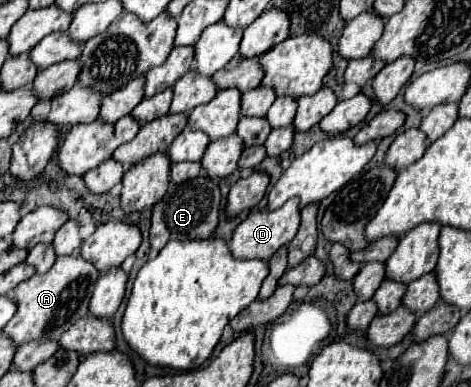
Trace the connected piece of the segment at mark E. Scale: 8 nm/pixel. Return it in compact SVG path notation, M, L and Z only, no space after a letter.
M198 175L192 181L180 185L170 185L166 195L152 209L152 227L150 227L150 245L154 251L160 251L170 239L208 239L218 225L220 215L220 187L208 175Z

